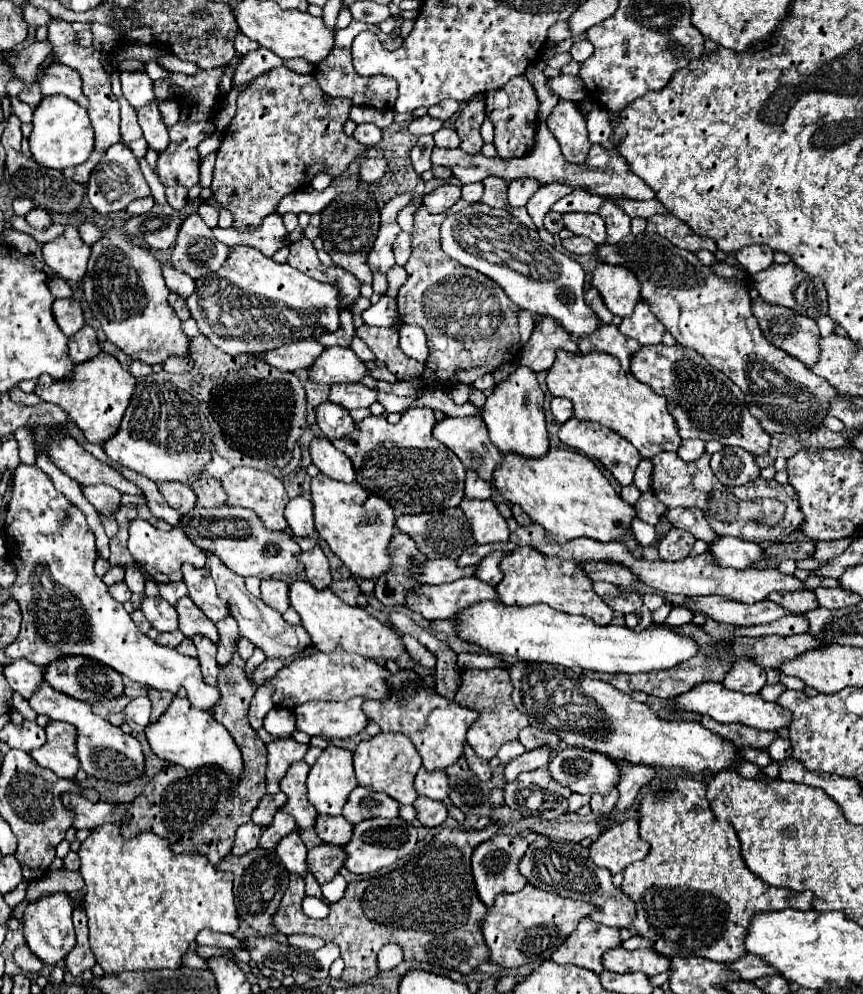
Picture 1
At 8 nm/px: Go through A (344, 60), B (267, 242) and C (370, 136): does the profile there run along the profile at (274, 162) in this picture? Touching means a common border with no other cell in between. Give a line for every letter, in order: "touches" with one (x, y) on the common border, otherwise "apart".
A: touches (328, 94)
B: touches (254, 226)
C: touches (360, 142)

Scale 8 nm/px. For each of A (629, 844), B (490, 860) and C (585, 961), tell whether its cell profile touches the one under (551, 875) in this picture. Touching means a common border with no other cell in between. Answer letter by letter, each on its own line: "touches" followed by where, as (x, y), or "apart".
A: touches (600, 867)
B: touches (520, 861)
C: touches (603, 924)

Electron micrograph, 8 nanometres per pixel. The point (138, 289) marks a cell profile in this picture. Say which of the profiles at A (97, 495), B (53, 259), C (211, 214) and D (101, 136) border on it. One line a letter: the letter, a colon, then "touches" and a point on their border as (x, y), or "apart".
A: apart
B: touches (87, 265)
C: apart
D: apart

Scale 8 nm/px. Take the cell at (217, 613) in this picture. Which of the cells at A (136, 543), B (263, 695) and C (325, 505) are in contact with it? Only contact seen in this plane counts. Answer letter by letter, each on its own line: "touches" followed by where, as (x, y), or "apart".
A: touches (192, 565)
B: apart
C: apart

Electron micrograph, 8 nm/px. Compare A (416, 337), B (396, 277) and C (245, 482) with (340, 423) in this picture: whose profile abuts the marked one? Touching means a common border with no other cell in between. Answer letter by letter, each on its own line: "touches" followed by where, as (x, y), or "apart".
A: apart
B: apart
C: apart

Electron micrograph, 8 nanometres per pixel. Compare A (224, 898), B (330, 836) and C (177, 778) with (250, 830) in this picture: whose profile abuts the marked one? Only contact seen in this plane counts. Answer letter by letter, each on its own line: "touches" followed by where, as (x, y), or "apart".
A: apart
B: apart
C: touches (235, 835)

